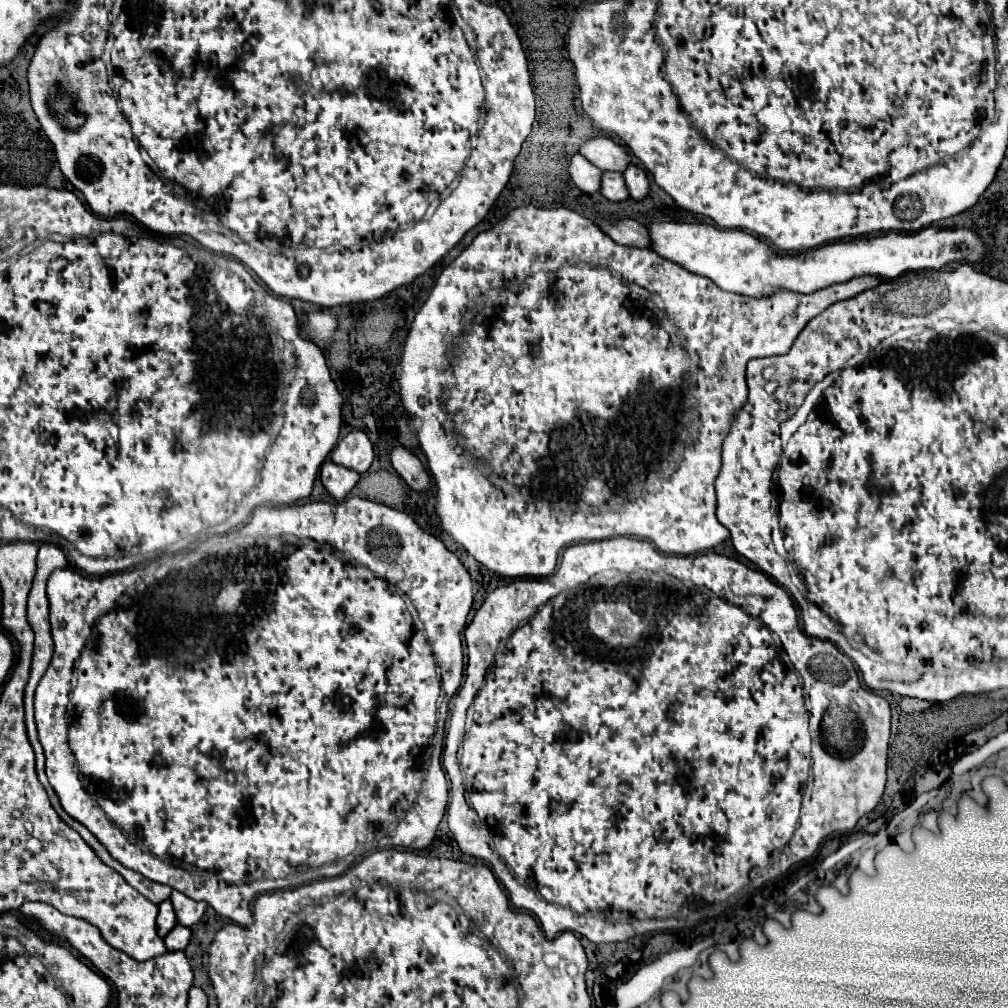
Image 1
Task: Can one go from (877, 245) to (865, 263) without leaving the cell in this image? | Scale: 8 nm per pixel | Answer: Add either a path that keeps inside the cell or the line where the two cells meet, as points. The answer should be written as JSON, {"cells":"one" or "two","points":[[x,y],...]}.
{"cells":"one","points":[[870,254]]}

